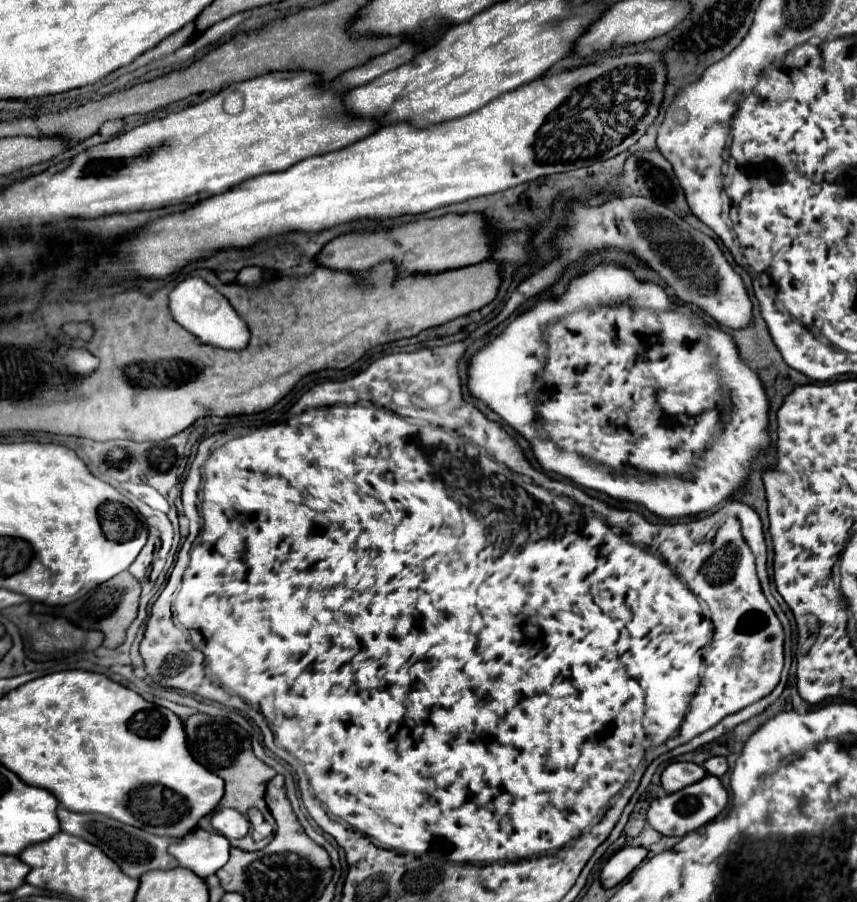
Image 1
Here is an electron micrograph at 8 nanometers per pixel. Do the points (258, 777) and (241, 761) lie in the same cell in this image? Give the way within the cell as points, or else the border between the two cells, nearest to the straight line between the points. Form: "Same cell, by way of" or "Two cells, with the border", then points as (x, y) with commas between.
Same cell, by way of (247, 772)

